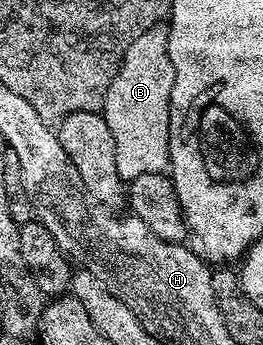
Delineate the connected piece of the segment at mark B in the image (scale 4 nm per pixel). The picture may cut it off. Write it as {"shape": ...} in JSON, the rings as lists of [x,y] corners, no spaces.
{"shape":[[[160,24],[151,26],[123,54],[123,62],[119,66],[113,84],[107,90],[107,99],[103,101],[101,111],[103,119],[109,124],[109,132],[113,132],[115,151],[117,152],[117,172],[125,180],[145,176],[145,172],[164,173],[168,169],[169,156],[169,112],[171,111],[171,93],[173,92],[173,64],[169,60],[167,47],[167,26]]]}

